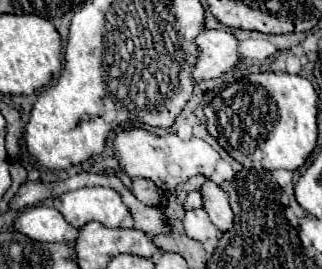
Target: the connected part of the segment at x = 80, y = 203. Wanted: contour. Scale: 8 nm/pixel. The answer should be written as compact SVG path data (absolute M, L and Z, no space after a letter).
M92 186L64 192L54 200L54 208L76 228L92 220L110 228L132 228L134 220L120 194L114 188Z

